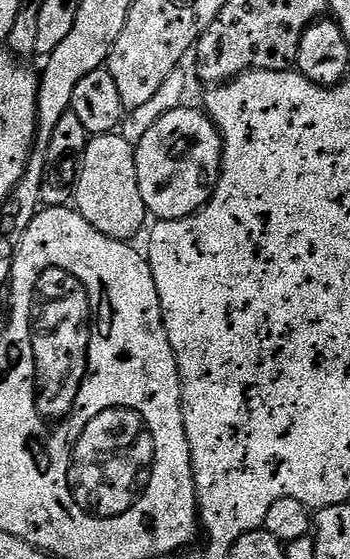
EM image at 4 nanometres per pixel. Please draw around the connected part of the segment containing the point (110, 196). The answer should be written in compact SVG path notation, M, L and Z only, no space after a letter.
M119 132L90 137L77 177L75 209L87 224L103 232L103 236L111 236L120 242L129 242L141 229L146 229L147 211L143 192L139 192L137 151L134 143Z

